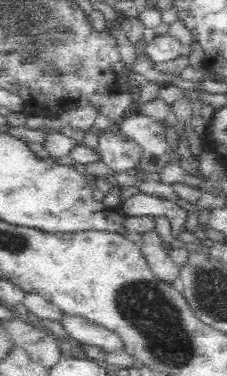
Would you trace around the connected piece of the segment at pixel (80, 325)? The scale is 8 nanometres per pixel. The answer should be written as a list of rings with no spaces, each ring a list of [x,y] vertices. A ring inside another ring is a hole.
[[[63,314],[59,323],[61,323],[67,337],[73,337],[83,345],[97,346],[106,353],[123,351],[124,349],[123,342],[116,333],[83,317]]]

